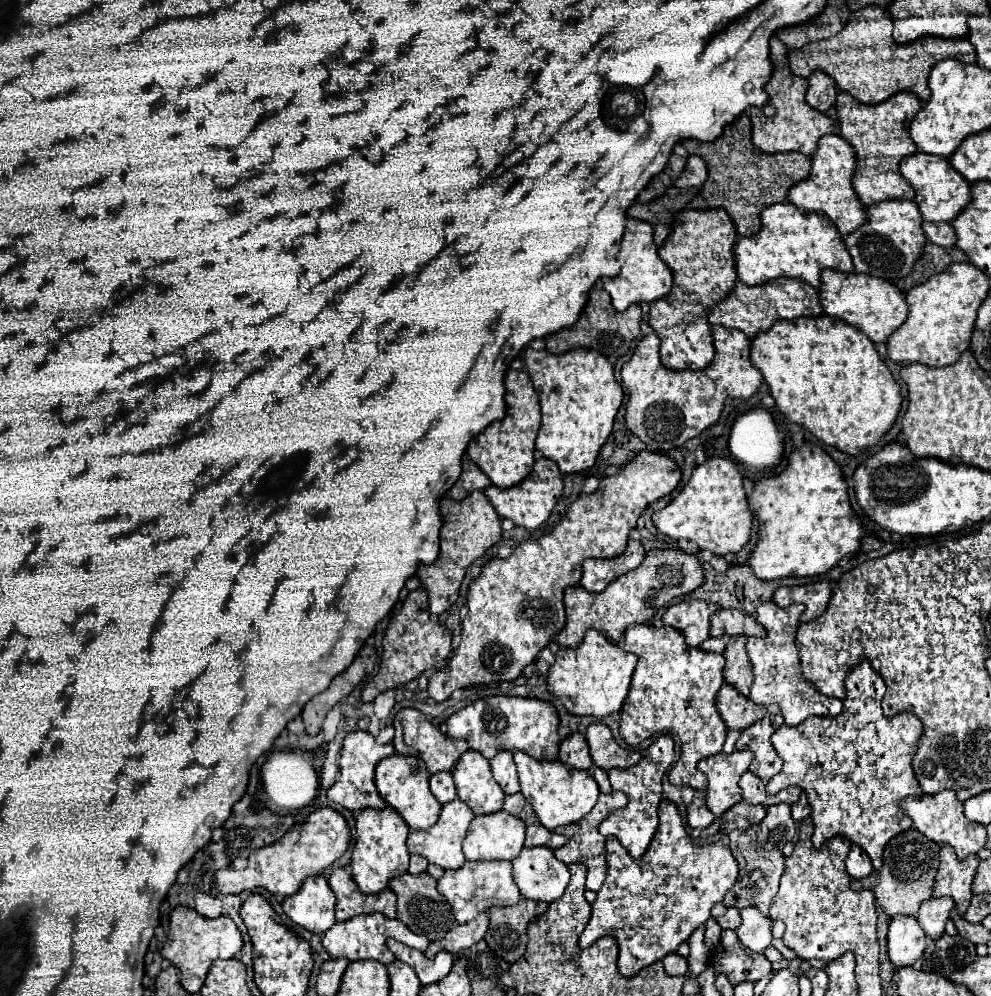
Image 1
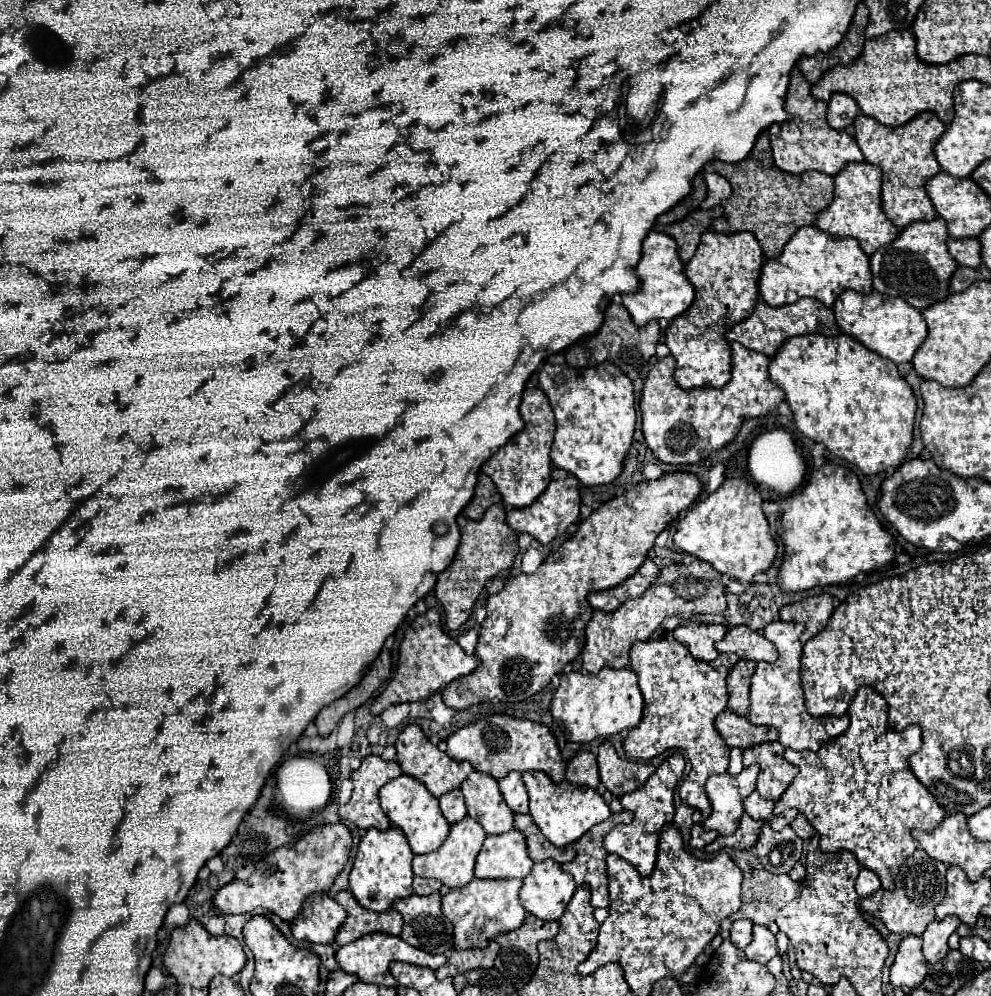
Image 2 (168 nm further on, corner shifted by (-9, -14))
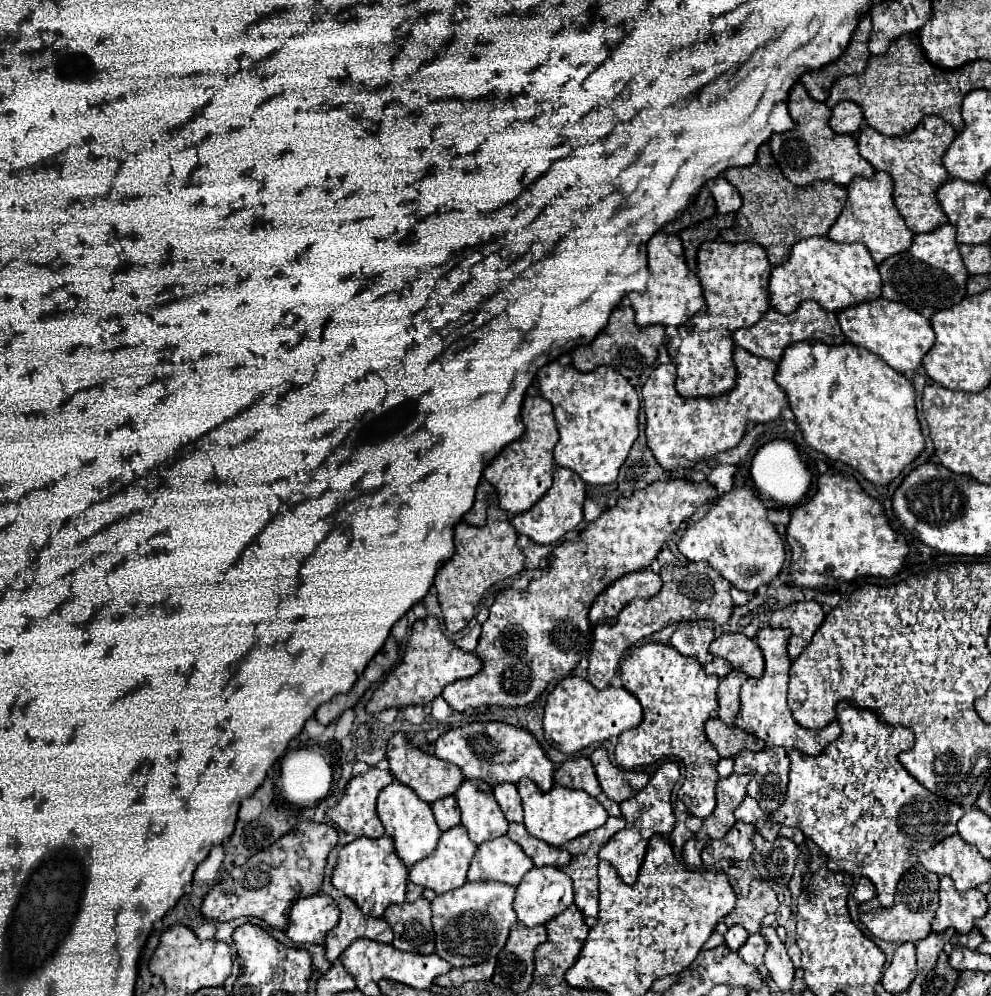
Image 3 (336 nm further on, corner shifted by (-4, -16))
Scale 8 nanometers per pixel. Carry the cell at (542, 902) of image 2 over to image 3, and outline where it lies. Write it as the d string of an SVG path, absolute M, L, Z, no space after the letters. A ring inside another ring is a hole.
M540 866L526 872L522 882L516 888L516 900L514 910L518 914L518 920L526 926L538 926L546 924L550 918L558 916L566 906L572 904L572 880L566 876L566 872L554 868L554 866Z

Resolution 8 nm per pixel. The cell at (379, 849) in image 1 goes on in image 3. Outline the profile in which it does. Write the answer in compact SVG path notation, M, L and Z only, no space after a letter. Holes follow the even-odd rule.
M390 836L380 838L356 838L340 850L338 864L332 874L332 884L352 898L364 914L380 918L390 904L402 904L406 900L408 868L398 858Z

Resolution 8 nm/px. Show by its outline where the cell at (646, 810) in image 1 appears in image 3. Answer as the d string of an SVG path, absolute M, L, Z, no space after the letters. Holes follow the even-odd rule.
M664 762L656 774L650 778L650 782L646 784L646 788L642 788L634 798L628 798L620 804L622 814L626 818L626 830L616 832L606 846L602 846L602 850L598 852L600 860L608 860L618 876L626 882L626 884L634 884L638 870L644 862L646 856L646 846L652 834L670 834L674 828L674 812L672 812L672 804L670 804L670 794L672 788L676 784L680 776L680 768L676 762Z

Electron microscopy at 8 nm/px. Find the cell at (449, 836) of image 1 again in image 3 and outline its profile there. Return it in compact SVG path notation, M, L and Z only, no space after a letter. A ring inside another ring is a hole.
M458 824L440 836L436 850L428 858L424 858L422 862L416 862L410 868L410 880L414 884L424 886L424 888L432 888L438 894L454 890L466 882L466 872L468 872L468 866L470 866L474 852L476 852L476 844L468 838L466 828L462 824Z

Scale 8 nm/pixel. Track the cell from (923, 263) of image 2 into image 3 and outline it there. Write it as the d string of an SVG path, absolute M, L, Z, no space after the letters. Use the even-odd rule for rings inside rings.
M944 224L932 232L916 234L912 246L906 252L894 254L878 264L878 272L882 276L882 298L906 304L924 318L930 318L936 310L958 304L966 296L968 270L962 264L956 242L956 228L952 224Z

